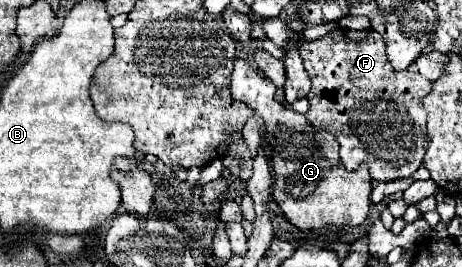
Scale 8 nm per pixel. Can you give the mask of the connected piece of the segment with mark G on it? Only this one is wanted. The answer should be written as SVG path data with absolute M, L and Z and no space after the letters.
M234 60L230 92L234 100L248 104L264 120L274 174L272 194L278 196L282 212L294 226L300 230L318 230L330 224L360 226L366 220L372 204L370 172L366 166L346 170L340 160L340 146L330 132L318 130L304 114L280 104L274 98L274 84L246 60Z

